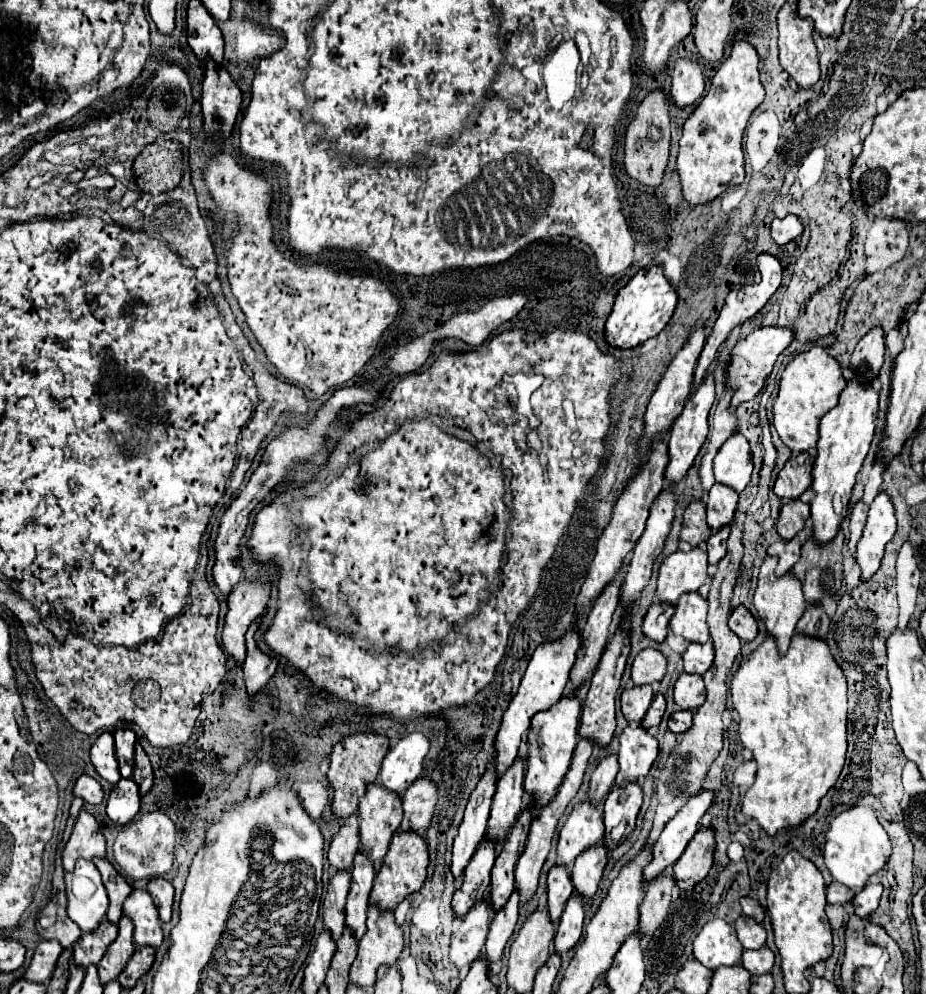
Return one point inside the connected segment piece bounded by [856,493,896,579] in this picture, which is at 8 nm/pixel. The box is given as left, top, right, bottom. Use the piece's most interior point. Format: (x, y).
(881, 525)

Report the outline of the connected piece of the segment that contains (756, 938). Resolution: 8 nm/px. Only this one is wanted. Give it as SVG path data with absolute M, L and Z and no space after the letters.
M740 915L736 919L734 927L736 927L738 939L744 945L744 949L758 949L758 947L762 947L766 943L766 929L760 923L750 921L750 917Z

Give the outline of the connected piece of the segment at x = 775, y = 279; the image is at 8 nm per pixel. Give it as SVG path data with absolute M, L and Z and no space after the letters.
M766 253L760 255L760 257L756 259L756 273L758 273L758 277L756 277L754 283L740 285L740 287L732 289L730 295L726 297L726 303L724 303L724 307L722 307L722 311L720 311L720 317L716 319L716 325L714 325L714 329L712 329L712 335L706 339L704 349L702 349L702 353L700 353L700 359L698 359L698 365L696 365L696 373L694 373L694 385L692 385L694 389L696 389L698 385L702 385L704 377L706 377L706 373L708 373L708 367L714 363L716 353L718 353L720 345L726 341L726 337L730 335L730 331L732 331L734 327L742 325L744 321L752 319L752 317L768 303L768 299L776 293L776 289L780 287L780 281L782 281L782 267L780 267L780 263L778 263L776 257L766 255Z

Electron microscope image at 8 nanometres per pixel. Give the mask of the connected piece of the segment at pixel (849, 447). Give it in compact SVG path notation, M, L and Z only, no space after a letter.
M856 371L856 375L852 375L846 383L848 385L840 393L838 405L830 409L820 421L820 441L812 471L814 481L810 485L812 491L816 493L816 497L810 501L810 507L812 507L812 525L814 525L812 529L818 543L832 541L834 535L840 531L842 515L836 515L832 507L832 499L838 493L842 497L844 507L848 507L856 473L860 471L862 461L874 437L874 421L878 415L878 389L874 387L874 381L864 381L864 377L858 377Z

